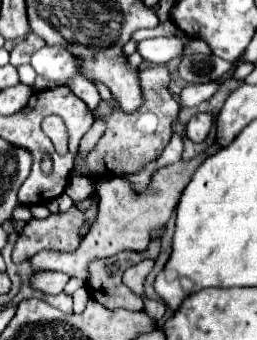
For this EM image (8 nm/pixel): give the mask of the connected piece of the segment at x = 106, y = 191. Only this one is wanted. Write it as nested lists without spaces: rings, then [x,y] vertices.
[[[212,142],[206,150],[202,150],[198,156],[194,156],[192,160],[184,162],[174,162],[166,168],[160,168],[154,176],[152,176],[152,184],[148,186],[146,194],[134,194],[130,190],[130,186],[114,176],[114,178],[106,178],[102,182],[96,184],[96,192],[100,196],[100,202],[98,202],[98,218],[96,222],[92,224],[90,228],[90,234],[80,242],[80,246],[74,250],[74,252],[56,252],[56,250],[42,250],[38,252],[36,256],[30,258],[32,266],[34,268],[40,268],[40,270],[60,270],[68,276],[74,276],[74,278],[80,278],[84,282],[84,288],[88,288],[88,264],[98,260],[98,258],[108,258],[108,256],[114,256],[122,250],[132,250],[132,252],[144,252],[150,244],[150,240],[156,240],[156,238],[162,238],[164,234],[164,224],[170,220],[178,200],[180,200],[180,192],[184,190],[186,186],[186,180],[190,180],[190,176],[194,174],[194,170],[204,162],[206,156],[212,156],[220,150],[220,146],[216,142]]]

